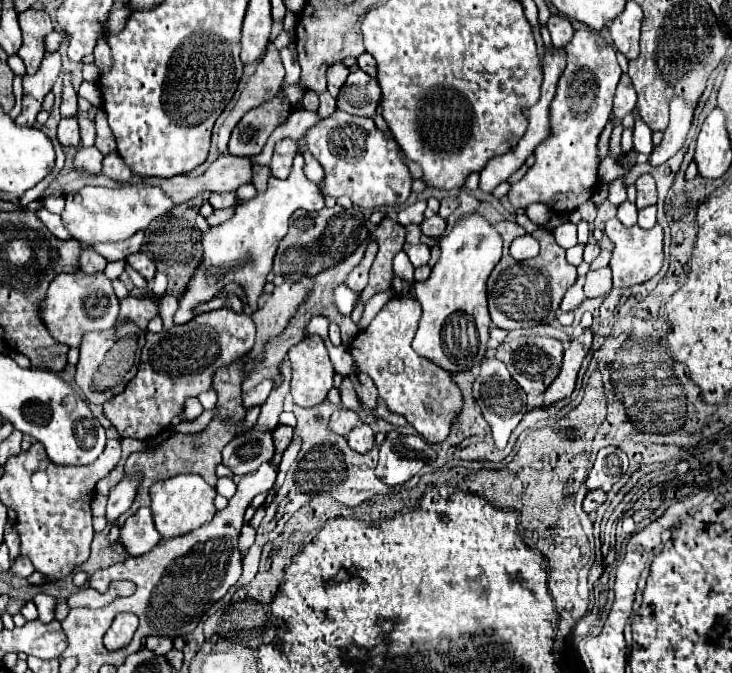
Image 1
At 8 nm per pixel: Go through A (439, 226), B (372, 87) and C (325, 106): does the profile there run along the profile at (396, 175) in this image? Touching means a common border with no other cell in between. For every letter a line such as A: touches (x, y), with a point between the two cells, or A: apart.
A: apart
B: touches (353, 114)
C: touches (330, 114)

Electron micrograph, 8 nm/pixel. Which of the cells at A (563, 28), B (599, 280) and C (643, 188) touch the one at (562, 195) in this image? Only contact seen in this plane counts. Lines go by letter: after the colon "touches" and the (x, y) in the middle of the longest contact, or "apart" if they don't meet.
A: touches (569, 40)
B: apart
C: apart

